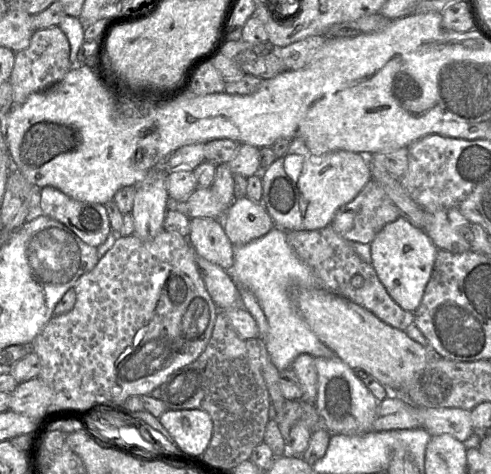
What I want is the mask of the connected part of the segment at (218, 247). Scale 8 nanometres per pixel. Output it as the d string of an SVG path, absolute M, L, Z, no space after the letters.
M195 217L190 220L189 243L206 260L229 271L234 262L234 246L227 237L221 219Z

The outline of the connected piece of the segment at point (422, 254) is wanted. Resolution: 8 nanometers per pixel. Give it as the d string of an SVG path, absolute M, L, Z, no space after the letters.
M402 216L386 224L372 240L370 246L371 264L388 294L404 310L416 311L431 277L439 249L423 229L417 228Z

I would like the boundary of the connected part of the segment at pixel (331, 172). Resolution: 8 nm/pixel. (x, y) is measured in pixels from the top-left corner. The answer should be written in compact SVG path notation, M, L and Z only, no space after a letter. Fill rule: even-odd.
M295 137L287 152L277 158L267 169L262 170L262 204L275 226L285 231L316 230L330 225L336 211L354 199L371 179L366 155L346 150L337 150L314 156L304 141ZM288 158L299 158L301 172L291 178L285 171Z

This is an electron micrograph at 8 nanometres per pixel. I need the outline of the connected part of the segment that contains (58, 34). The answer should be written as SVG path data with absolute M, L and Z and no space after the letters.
M58 26L34 31L29 46L15 53L14 67L9 78L13 89L13 107L23 104L33 93L60 82L72 69L70 44Z

